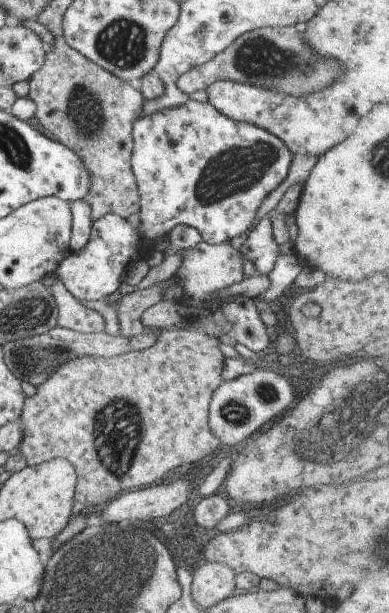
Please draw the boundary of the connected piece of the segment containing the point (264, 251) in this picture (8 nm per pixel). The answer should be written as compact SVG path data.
M261 218L248 234L245 242L238 248L242 262L252 260L259 275L268 276L274 269L276 254L282 247L271 238L269 219Z

